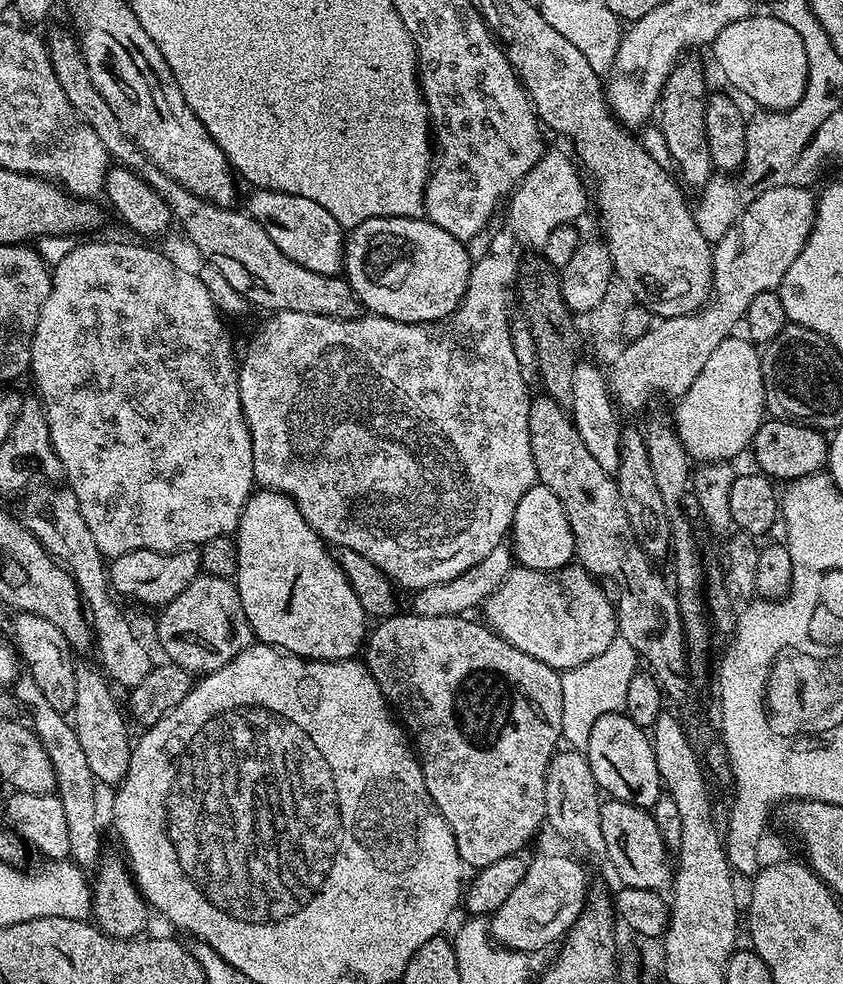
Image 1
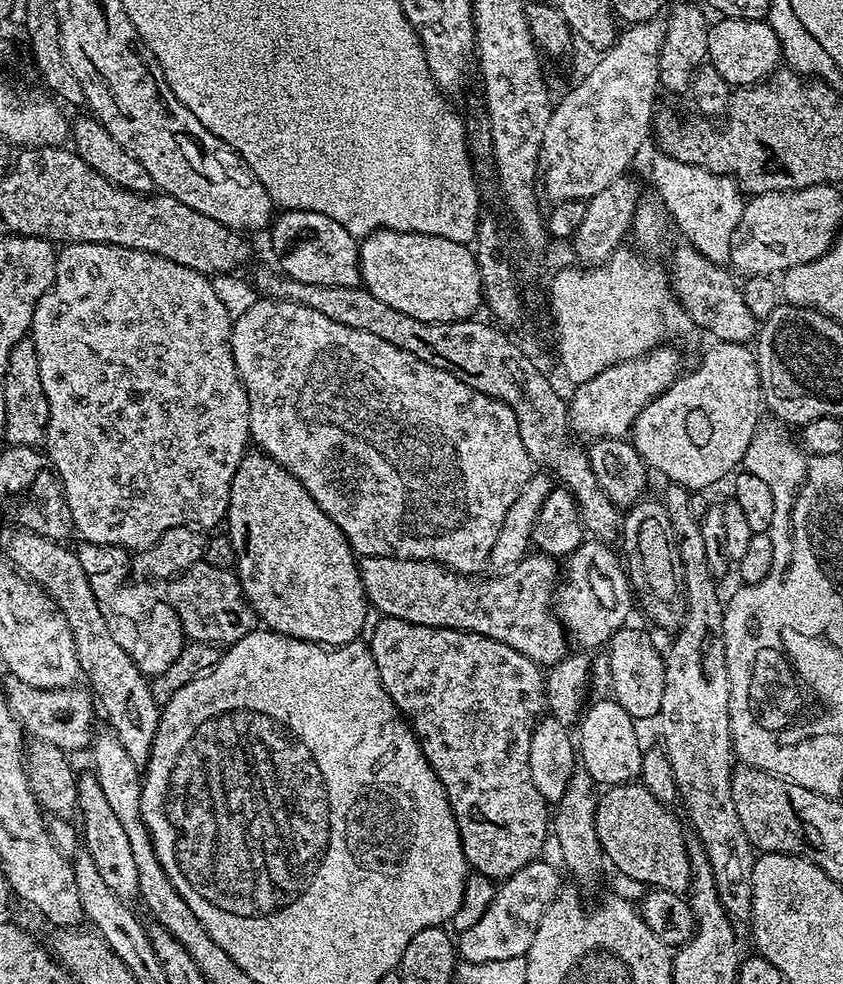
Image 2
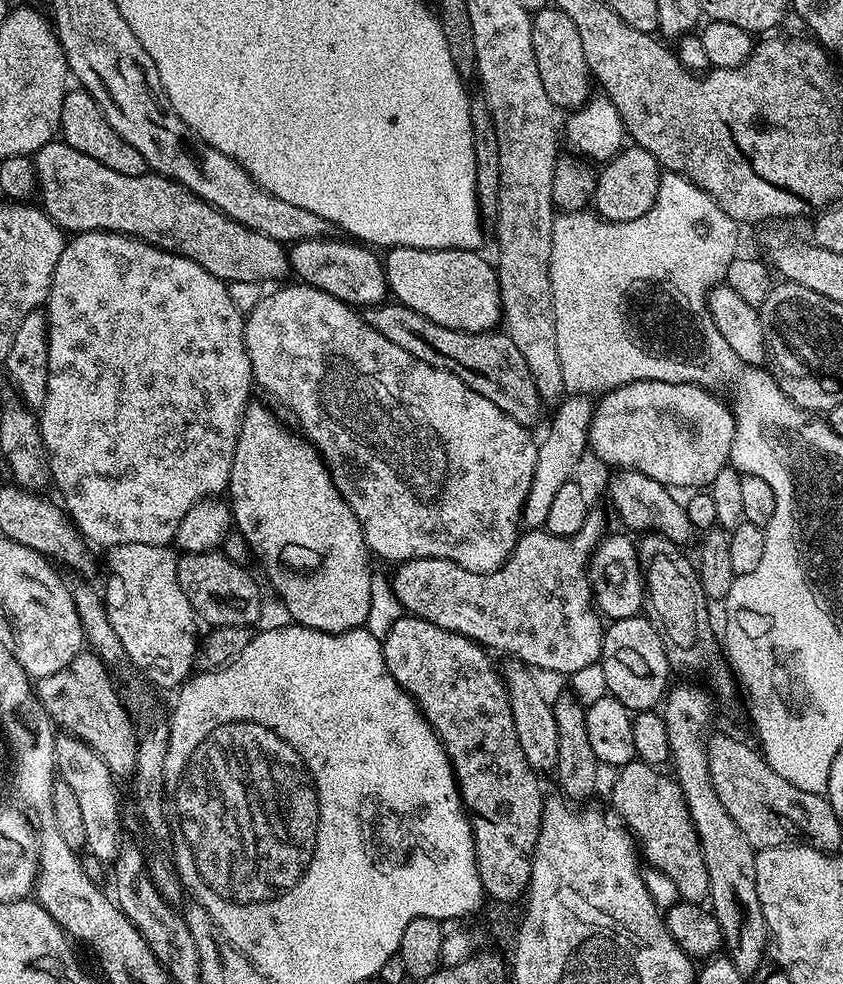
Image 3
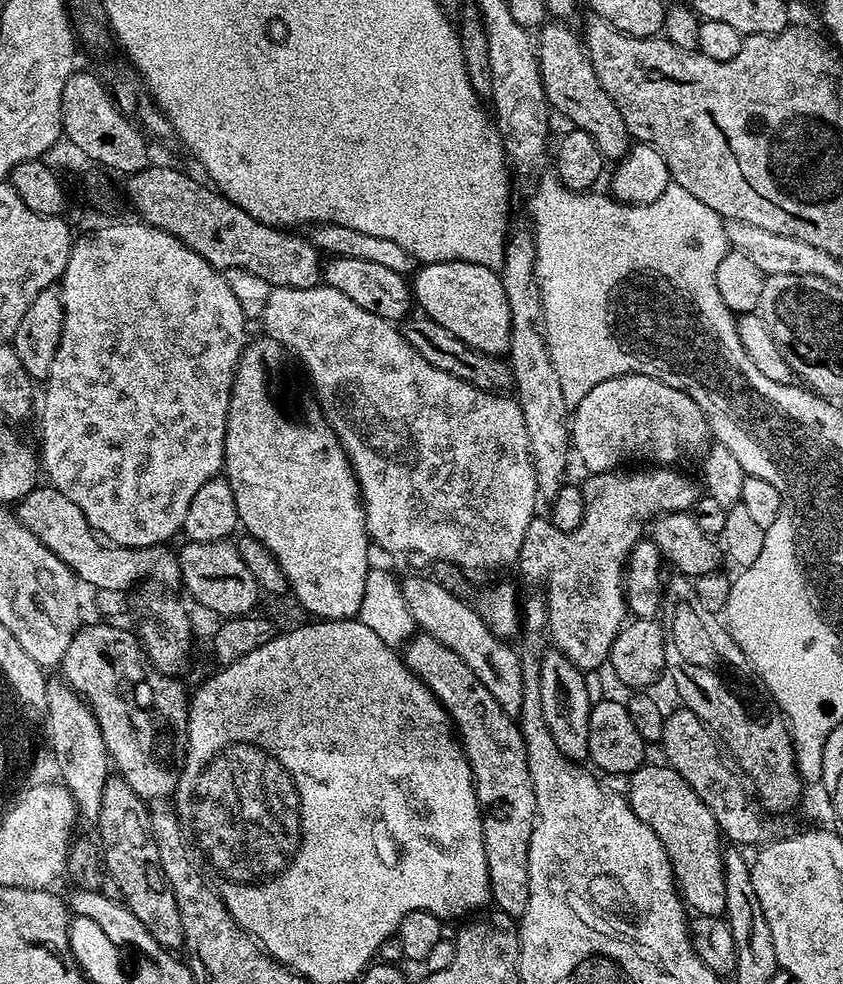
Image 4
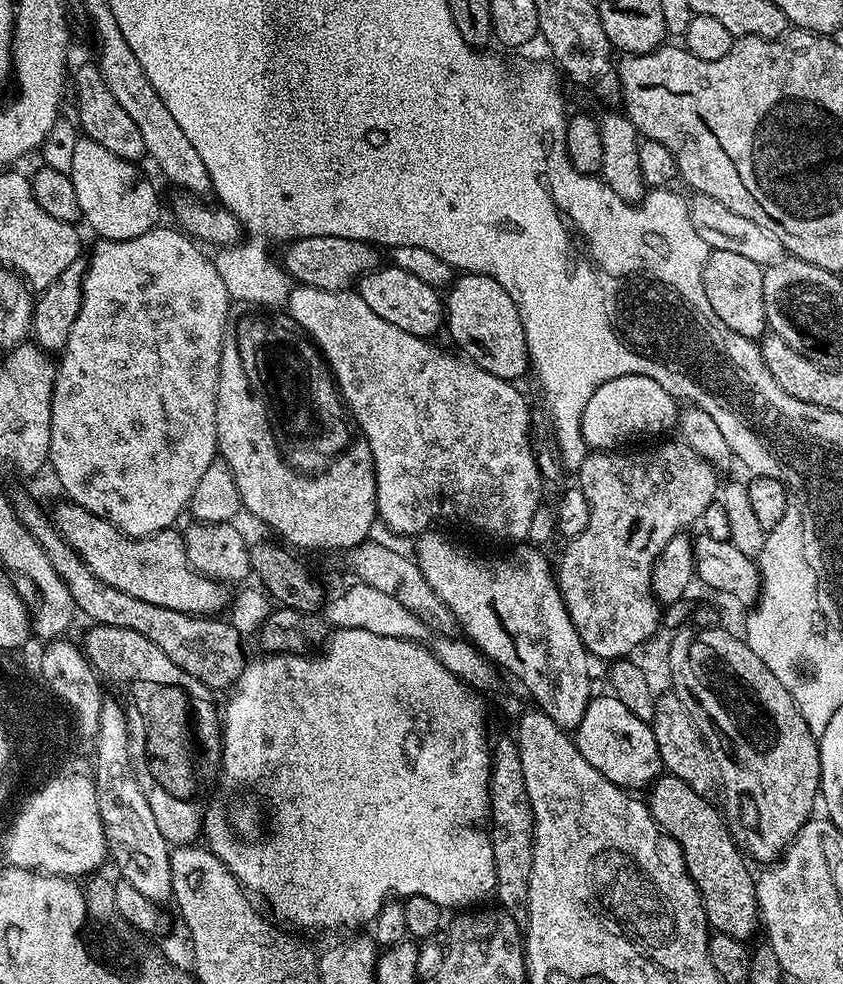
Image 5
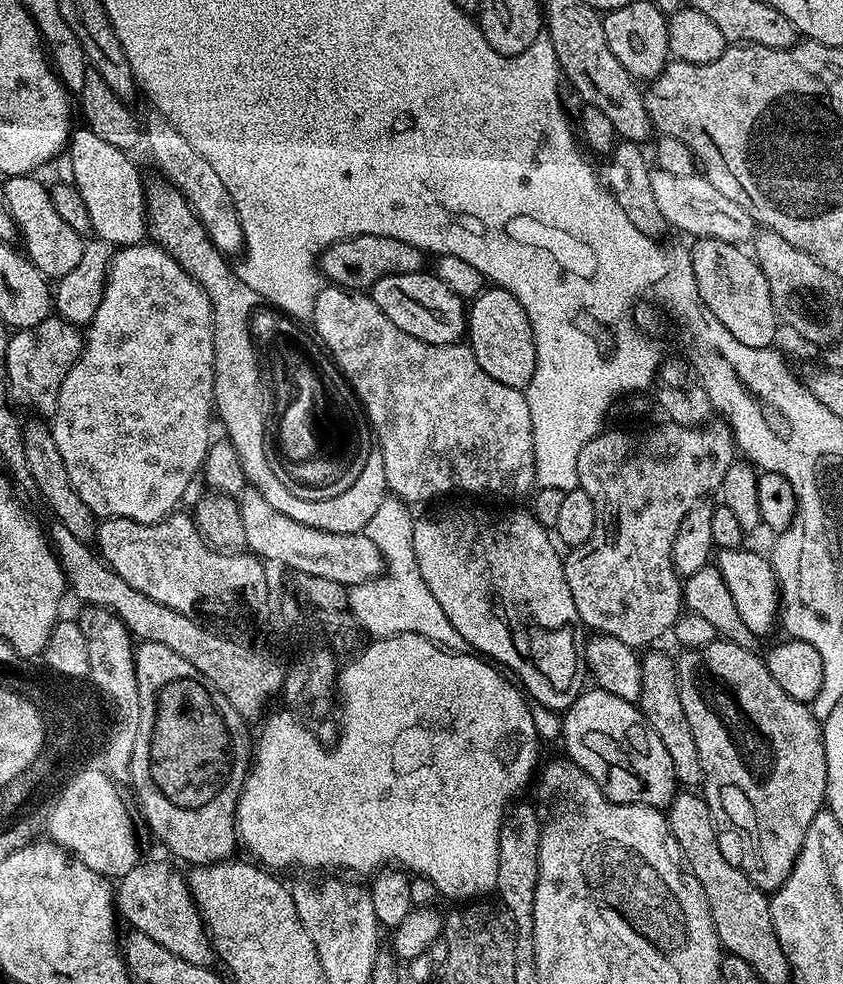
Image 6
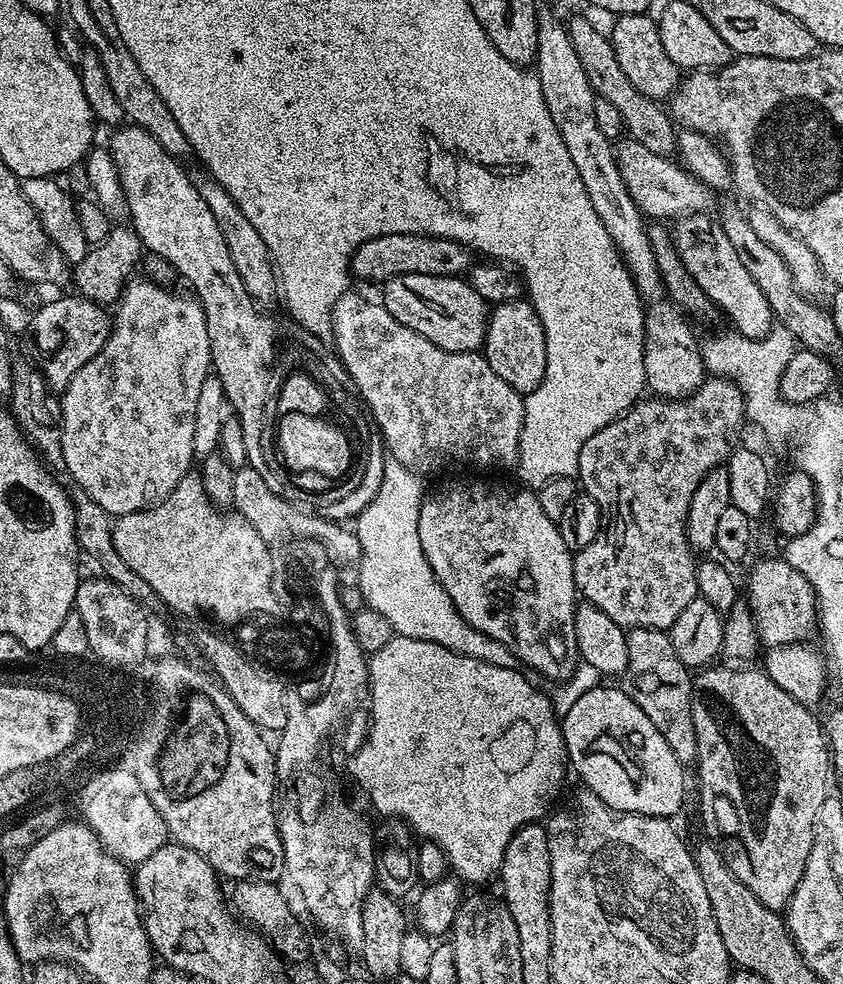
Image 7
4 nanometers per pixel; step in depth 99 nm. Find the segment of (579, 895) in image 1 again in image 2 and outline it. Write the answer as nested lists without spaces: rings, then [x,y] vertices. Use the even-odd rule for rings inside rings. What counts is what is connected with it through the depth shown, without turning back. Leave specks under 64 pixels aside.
[[[535,860],[510,875],[496,889],[493,900],[478,923],[459,933],[456,940],[459,957],[469,964],[505,961],[526,956],[546,908],[559,897],[560,876],[550,864]]]

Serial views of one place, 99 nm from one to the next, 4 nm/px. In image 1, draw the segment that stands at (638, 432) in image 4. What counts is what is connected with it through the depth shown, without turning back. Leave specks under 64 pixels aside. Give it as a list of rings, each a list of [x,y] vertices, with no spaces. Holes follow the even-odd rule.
[[[734,334],[718,344],[686,394],[679,397],[672,416],[684,448],[703,463],[728,462],[745,453],[766,416],[761,353],[747,337],[739,336]]]

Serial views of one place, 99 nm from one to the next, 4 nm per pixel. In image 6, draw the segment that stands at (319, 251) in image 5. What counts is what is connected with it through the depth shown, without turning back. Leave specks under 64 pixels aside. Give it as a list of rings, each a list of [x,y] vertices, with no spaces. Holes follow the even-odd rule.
[[[362,234],[349,240],[330,245],[320,253],[318,263],[323,279],[335,287],[349,290],[368,290],[383,276],[414,274],[425,271],[425,253],[410,246],[410,242],[398,242],[398,238],[382,238],[374,234]]]

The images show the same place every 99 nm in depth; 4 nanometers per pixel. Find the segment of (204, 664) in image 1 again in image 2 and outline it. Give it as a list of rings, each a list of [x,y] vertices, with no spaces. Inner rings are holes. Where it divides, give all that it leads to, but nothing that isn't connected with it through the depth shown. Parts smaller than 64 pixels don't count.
[[[201,562],[180,573],[167,588],[166,600],[175,609],[189,641],[227,646],[246,638],[257,627],[256,611],[244,597],[240,578],[233,569],[218,570],[218,566]]]

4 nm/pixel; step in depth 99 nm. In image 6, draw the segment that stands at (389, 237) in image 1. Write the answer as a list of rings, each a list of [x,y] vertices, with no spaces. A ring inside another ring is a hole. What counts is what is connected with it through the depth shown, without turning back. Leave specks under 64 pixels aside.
[[[488,286],[481,296],[467,305],[466,311],[466,343],[472,349],[474,358],[478,358],[478,366],[482,366],[490,378],[502,382],[502,386],[527,389],[536,369],[536,347],[530,318],[526,318],[526,310],[518,306],[518,298],[506,290]]]

